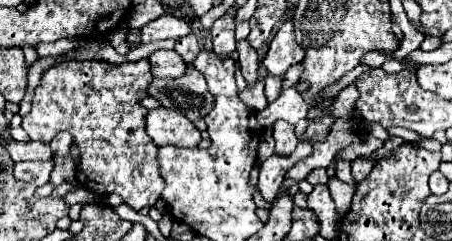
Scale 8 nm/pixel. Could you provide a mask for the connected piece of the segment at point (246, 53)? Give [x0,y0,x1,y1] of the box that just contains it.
[237,41,259,85]

